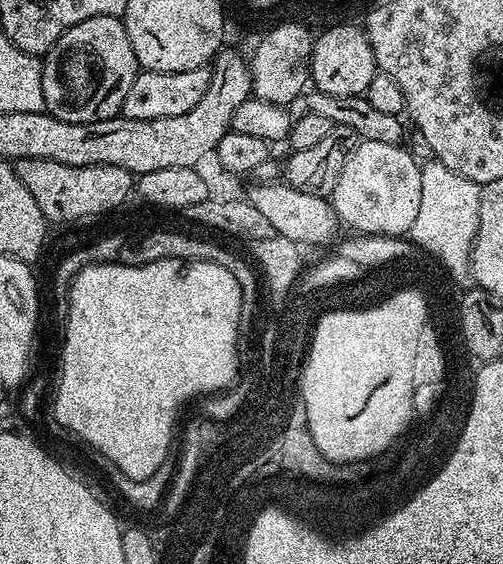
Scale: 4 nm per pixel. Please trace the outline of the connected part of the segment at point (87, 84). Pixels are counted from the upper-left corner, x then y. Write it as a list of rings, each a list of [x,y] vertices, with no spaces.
[[[94,16],[90,20],[82,20],[82,24],[74,24],[74,28],[67,30],[43,55],[40,71],[44,110],[67,122],[97,122],[117,117],[123,111],[130,84],[134,84],[141,70],[140,61],[134,56],[134,48],[130,44],[130,36],[120,18]]]

